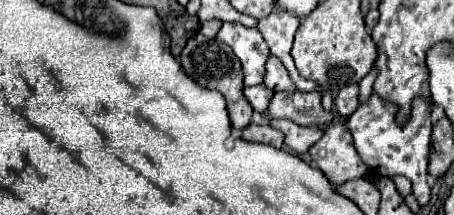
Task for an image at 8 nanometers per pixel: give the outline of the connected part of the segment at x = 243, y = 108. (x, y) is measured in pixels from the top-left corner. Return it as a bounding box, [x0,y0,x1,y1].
[180,34,252,130]

